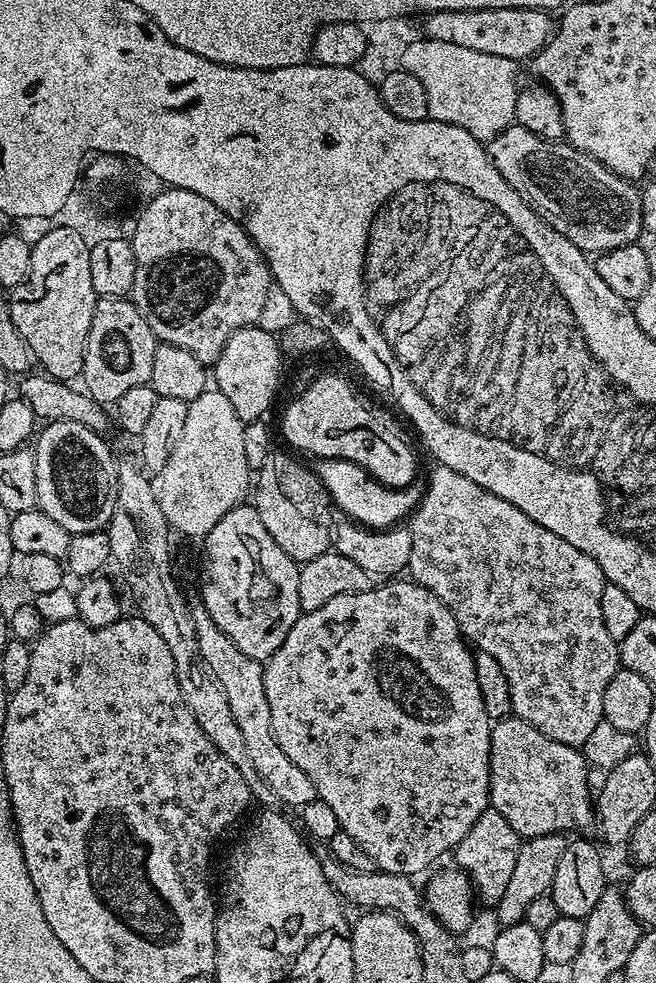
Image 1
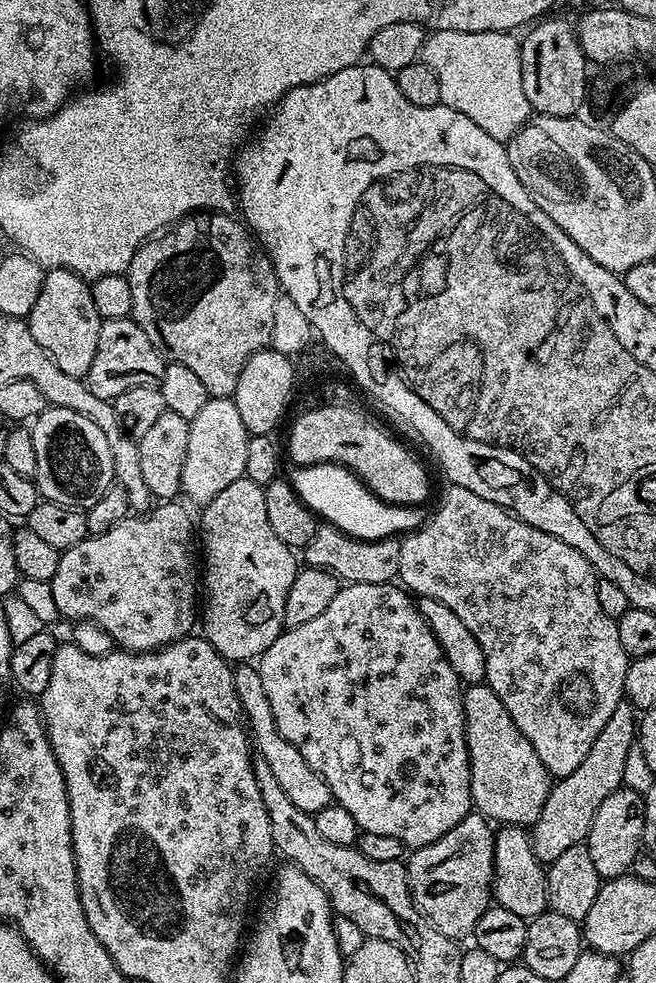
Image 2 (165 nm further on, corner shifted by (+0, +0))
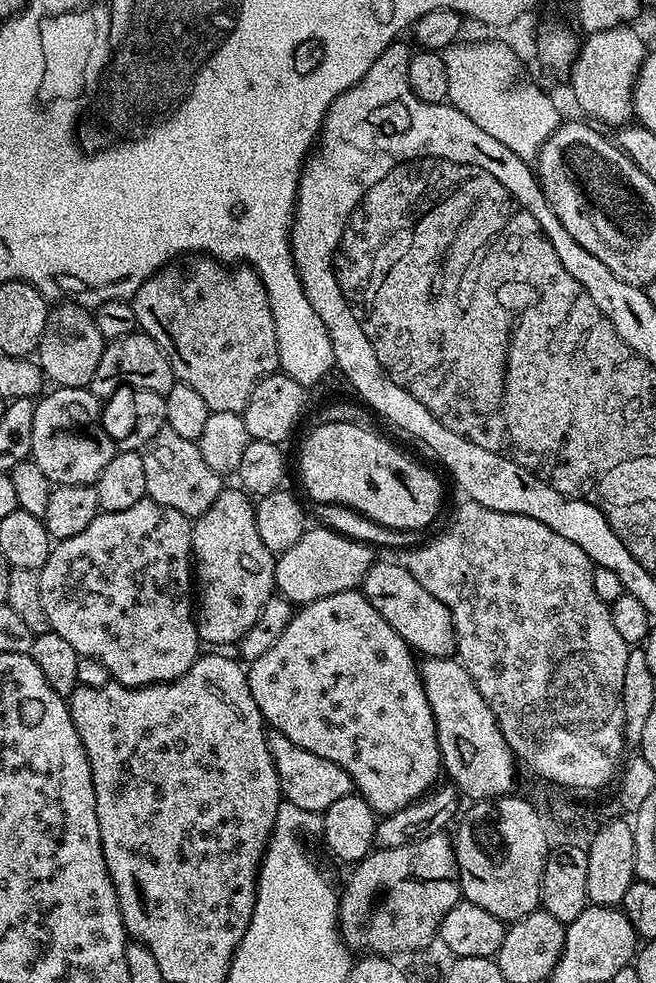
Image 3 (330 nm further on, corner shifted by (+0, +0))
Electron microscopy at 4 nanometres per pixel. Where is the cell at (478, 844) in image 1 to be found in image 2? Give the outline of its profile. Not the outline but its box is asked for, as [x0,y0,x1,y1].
[407,811,496,942]

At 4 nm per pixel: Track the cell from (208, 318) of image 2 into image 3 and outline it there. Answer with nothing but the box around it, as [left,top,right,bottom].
[131,254,280,413]

